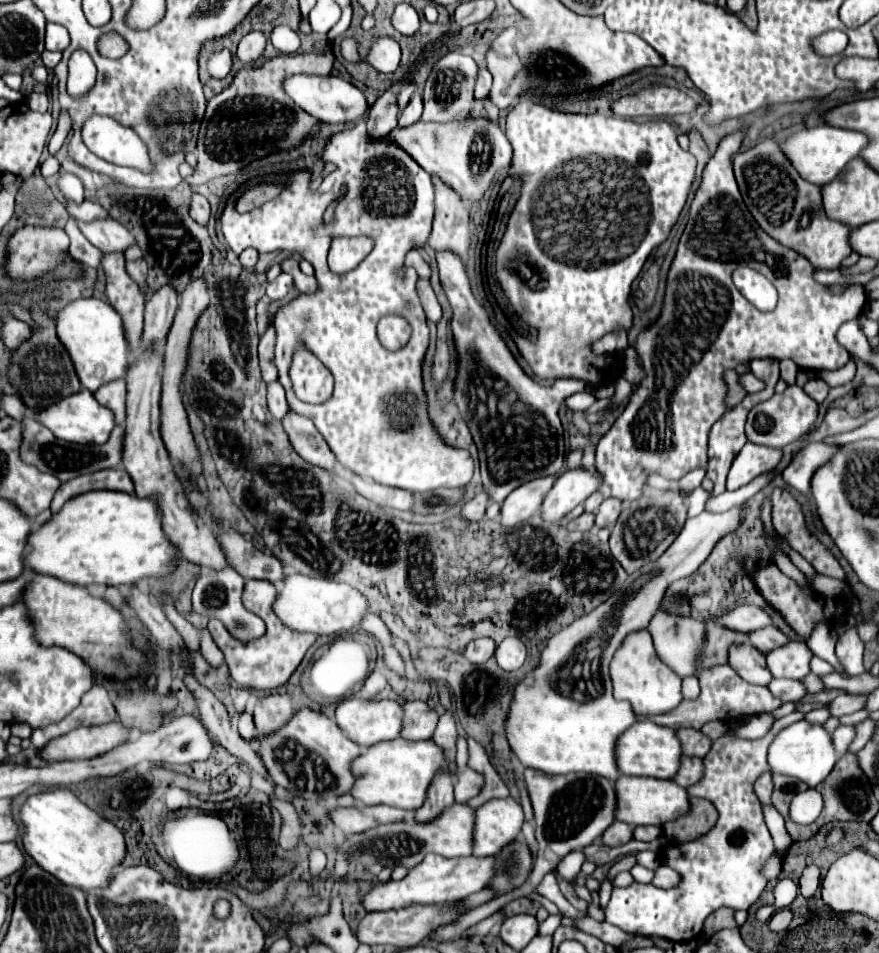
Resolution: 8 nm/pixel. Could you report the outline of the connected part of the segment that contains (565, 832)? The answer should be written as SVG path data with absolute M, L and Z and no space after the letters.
M532 768L524 770L524 780L526 780L528 794L534 808L536 840L540 848L538 848L538 858L530 874L530 880L522 888L516 890L518 896L528 896L544 878L544 874L556 868L562 856L566 856L572 850L582 850L584 846L592 844L596 838L600 838L600 844L612 846L612 848L632 840L632 826L618 820L614 822L616 794L614 794L614 784L610 780L596 774L584 774L584 772L550 776Z

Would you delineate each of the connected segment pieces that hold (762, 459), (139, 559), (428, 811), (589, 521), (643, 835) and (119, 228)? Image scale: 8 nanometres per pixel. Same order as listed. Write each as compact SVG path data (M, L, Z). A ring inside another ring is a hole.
M748 442L740 454L736 454L732 468L728 472L728 490L738 490L740 486L746 486L750 480L756 476L772 470L782 458L782 450L778 448L768 448L768 446L758 446Z
M94 490L88 494L78 494L76 498L68 500L66 506L62 506L56 514L52 514L48 522L44 522L38 530L28 534L28 546L30 552L24 556L26 568L38 574L56 576L58 580L78 586L88 586L88 584L134 586L140 578L166 576L174 570L174 560L170 556L172 544L168 542L162 530L156 502L114 490L98 490L98 492Z
M440 770L436 778L432 778L432 784L428 786L426 792L426 802L416 810L416 822L428 822L436 818L444 808L454 804L454 794L452 794L452 776Z
M584 512L582 516L574 518L568 522L568 530L580 530L580 532L588 532L594 526L594 514L592 512Z
M636 826L634 828L634 840L648 842L648 840L656 840L656 838L660 838L660 828L656 828L656 826Z
M98 220L92 224L78 222L84 236L102 252L126 252L136 244L136 238L116 220Z

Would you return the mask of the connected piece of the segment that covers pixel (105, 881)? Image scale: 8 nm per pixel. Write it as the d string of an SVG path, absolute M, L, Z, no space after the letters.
M54 788L44 794L30 796L24 802L20 816L22 816L22 842L26 852L36 860L40 868L56 876L66 886L74 886L84 892L90 892L94 888L106 888L114 876L114 870L126 858L124 834L112 822L100 818L94 810L90 810L84 802L80 802L68 788Z

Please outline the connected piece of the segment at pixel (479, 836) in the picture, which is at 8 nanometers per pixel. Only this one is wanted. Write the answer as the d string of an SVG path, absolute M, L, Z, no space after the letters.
M492 798L488 802L484 802L482 806L478 806L474 810L474 846L472 846L472 854L474 856L494 856L496 850L500 850L500 846L506 846L512 838L516 838L520 834L524 822L524 812L522 806L514 800L514 798Z

